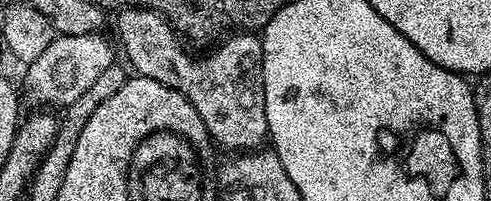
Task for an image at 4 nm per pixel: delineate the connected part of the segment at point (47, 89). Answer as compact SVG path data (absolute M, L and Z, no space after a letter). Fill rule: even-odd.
M99 32L87 35L58 35L49 44L49 48L45 48L41 56L37 56L37 60L26 63L23 86L21 82L22 97L26 101L28 98L35 108L66 108L73 104L73 100L79 99L97 80L97 76L105 72L105 68L116 65L116 47L111 47L102 36Z

